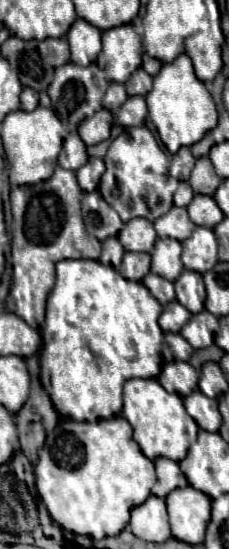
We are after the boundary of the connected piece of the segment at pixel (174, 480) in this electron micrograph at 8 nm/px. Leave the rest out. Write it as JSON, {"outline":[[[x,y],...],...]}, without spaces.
{"outline":[[[159,457],[155,461],[157,467],[157,483],[153,487],[153,495],[157,497],[167,497],[173,489],[187,487],[187,477],[181,473],[177,461],[169,461],[167,457]]]}

